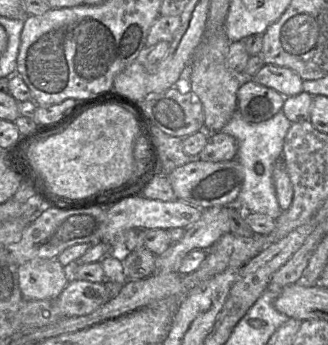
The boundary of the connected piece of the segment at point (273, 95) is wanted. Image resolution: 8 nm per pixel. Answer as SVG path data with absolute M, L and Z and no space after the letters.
M253 80L241 83L237 91L237 110L246 122L260 123L281 111L285 97Z

